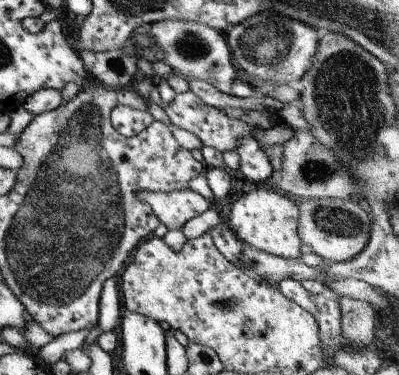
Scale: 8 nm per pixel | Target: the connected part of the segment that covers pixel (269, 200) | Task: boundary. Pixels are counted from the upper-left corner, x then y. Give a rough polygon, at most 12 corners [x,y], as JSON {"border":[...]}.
{"border":[[253,189],[225,223],[241,243],[296,259],[297,207]]}

